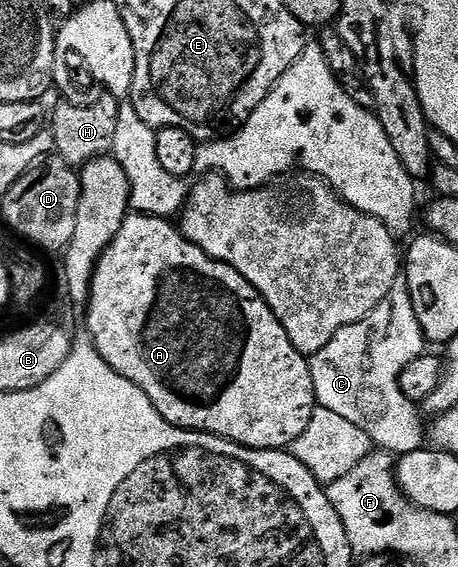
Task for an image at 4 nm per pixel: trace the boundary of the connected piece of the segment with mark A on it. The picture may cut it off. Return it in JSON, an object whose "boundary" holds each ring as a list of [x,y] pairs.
{"boundary":[[[131,212],[120,227],[120,231],[112,243],[102,252],[102,258],[94,272],[94,278],[90,284],[90,299],[84,306],[86,312],[86,329],[94,350],[124,379],[136,383],[148,399],[152,399],[152,407],[160,411],[160,415],[168,423],[172,423],[181,429],[191,429],[194,433],[211,433],[222,437],[226,441],[234,441],[237,445],[243,445],[249,449],[285,449],[289,450],[294,441],[304,434],[309,420],[316,406],[314,388],[312,387],[312,371],[307,354],[296,351],[292,347],[292,339],[288,339],[288,331],[276,319],[272,307],[268,307],[266,300],[258,294],[256,287],[240,275],[232,267],[212,259],[196,243],[192,243],[182,234],[177,224],[171,223],[165,217],[147,217],[145,213]]]}

